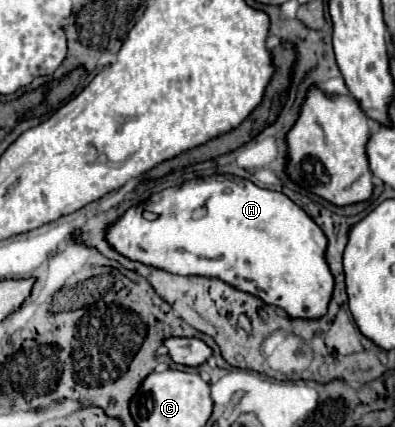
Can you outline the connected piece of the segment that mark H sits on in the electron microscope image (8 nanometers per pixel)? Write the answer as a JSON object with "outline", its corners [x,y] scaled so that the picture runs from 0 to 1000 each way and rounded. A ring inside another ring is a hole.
{"outline":[[[570,407],[570,412],[529,412],[529,417],[504,417],[504,422],[478,422],[478,426],[463,426],[458,436],[438,436],[438,440],[423,440],[423,445],[413,445],[403,454],[387,454],[357,482],[327,487],[311,501],[311,511],[276,539],[271,562],[276,562],[276,571],[296,590],[316,595],[332,609],[352,609],[352,614],[362,614],[372,623],[392,623],[392,628],[408,628],[408,632],[423,632],[423,637],[438,637],[438,642],[499,642],[499,646],[559,651],[565,660],[595,670],[595,674],[605,674],[615,684],[630,684],[630,689],[656,693],[676,712],[691,712],[701,721],[716,721],[742,745],[808,745],[808,740],[818,740],[828,731],[828,712],[833,712],[838,689],[843,689],[843,646],[838,646],[833,623],[828,623],[823,600],[818,600],[823,595],[823,581],[828,581],[828,557],[813,543],[813,534],[747,473],[737,473],[722,454],[656,440],[635,422],[600,417],[600,412],[580,412],[580,407]],[[362,496],[382,496],[397,511],[372,515],[372,511],[362,511]]]}

